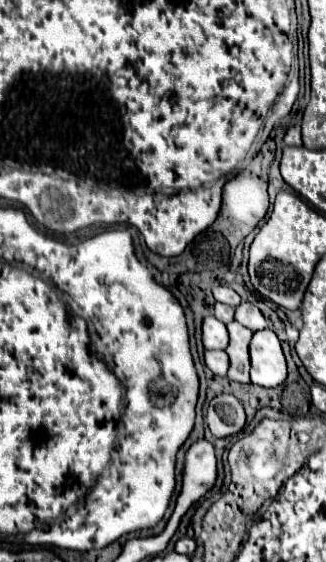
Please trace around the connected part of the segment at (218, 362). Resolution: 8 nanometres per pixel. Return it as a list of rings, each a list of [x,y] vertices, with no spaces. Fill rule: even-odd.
[[[205,351],[205,365],[215,375],[227,375],[229,371],[229,357],[225,351]]]

